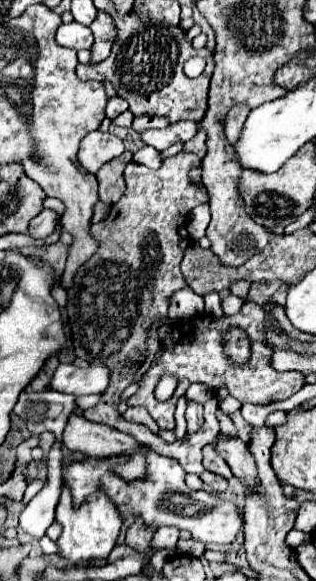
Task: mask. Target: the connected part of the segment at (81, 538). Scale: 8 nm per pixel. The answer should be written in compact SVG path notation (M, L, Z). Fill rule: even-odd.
M65 484L61 488L61 498L57 504L55 520L63 526L63 532L57 540L59 556L67 558L71 564L87 564L97 558L107 558L117 542L119 528L123 522L119 516L119 510L115 508L115 504L111 504L111 500L105 492L95 492L95 494L87 496L87 500L83 500L83 504L75 508L73 500L71 500L71 492Z

